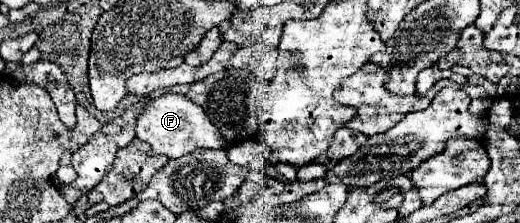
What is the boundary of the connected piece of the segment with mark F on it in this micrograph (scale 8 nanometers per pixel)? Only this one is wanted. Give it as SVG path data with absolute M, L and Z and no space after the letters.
M166 92L160 98L152 100L146 112L136 122L136 138L150 144L150 154L180 158L198 148L226 148L228 144L220 138L218 128L208 120L200 104L184 94Z

